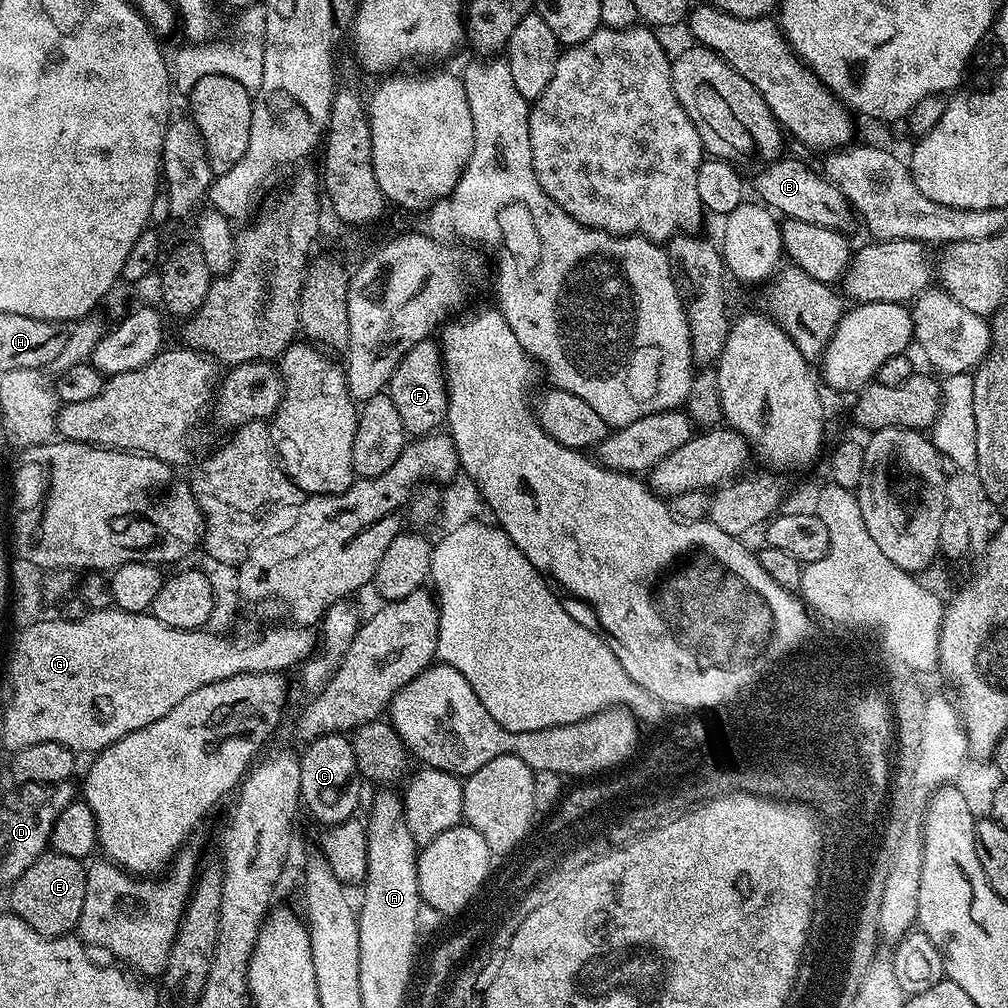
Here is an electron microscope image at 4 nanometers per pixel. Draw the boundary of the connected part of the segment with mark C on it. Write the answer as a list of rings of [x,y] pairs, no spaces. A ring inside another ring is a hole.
[[[331,732],[328,736],[320,736],[317,740],[307,741],[305,752],[299,753],[300,758],[300,798],[303,807],[320,823],[320,826],[341,824],[357,815],[356,807],[360,804],[361,777],[356,771],[356,755],[352,749],[352,741],[347,735]]]

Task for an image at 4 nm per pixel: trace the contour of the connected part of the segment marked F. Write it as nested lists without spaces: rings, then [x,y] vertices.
[[[435,339],[418,342],[409,350],[393,372],[386,395],[394,402],[402,417],[402,426],[409,437],[419,438],[435,433],[448,419],[448,388],[444,384],[444,359]]]

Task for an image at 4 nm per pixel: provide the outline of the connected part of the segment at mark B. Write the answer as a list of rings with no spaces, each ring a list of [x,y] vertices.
[[[781,158],[765,163],[764,168],[756,176],[756,192],[761,201],[771,208],[773,213],[783,217],[814,222],[814,226],[837,228],[840,232],[847,233],[848,227],[854,221],[851,204],[842,194],[837,184],[832,183],[823,171],[811,168],[800,160],[787,160]]]

